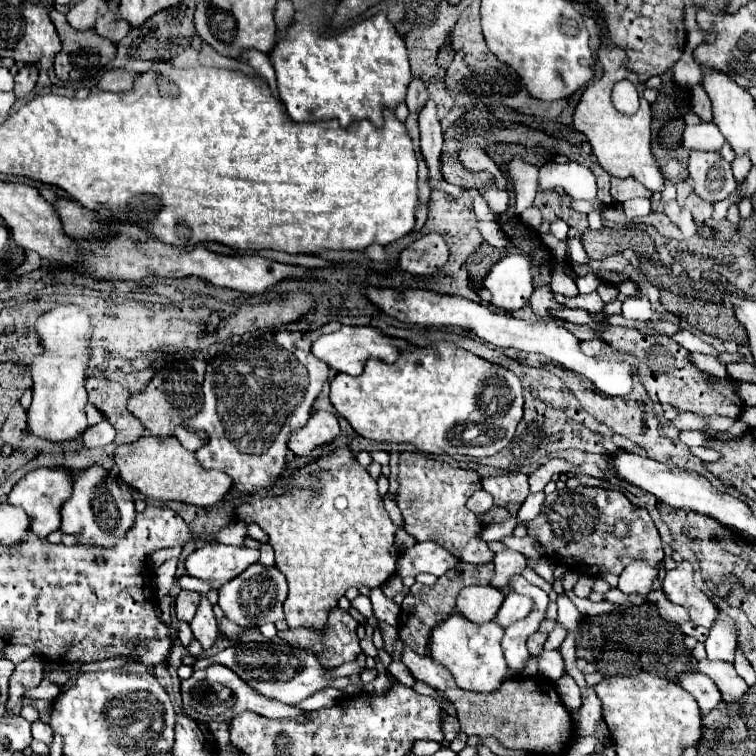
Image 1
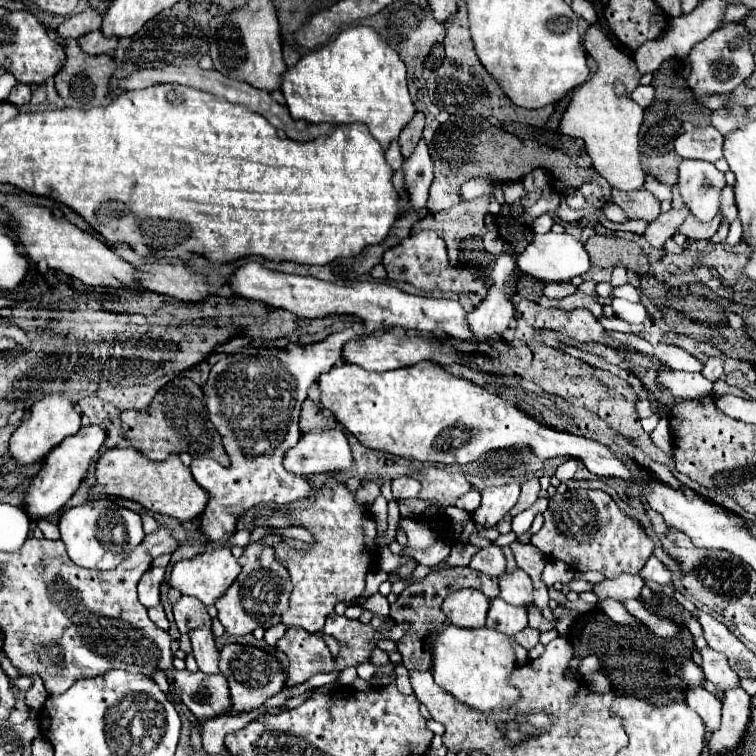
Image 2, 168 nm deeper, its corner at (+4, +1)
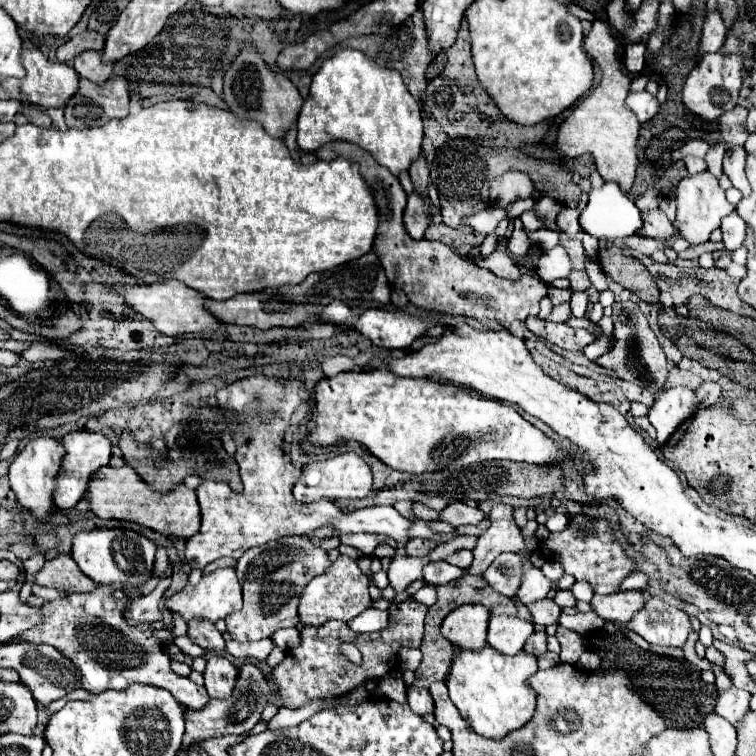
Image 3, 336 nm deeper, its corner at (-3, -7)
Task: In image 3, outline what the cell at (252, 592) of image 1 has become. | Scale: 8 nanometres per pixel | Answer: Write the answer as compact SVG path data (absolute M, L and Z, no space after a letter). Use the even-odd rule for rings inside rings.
M307 536L301 538L281 538L265 546L247 550L235 564L239 582L243 582L243 608L225 618L227 632L237 642L269 638L279 628L291 628L299 622L297 606L303 588L319 574L329 570L329 552L313 546Z

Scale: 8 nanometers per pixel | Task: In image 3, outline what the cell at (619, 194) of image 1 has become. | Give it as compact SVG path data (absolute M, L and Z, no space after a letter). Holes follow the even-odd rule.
M649 210L643 214L643 228L637 234L647 238L667 240L675 236L675 226L667 220L667 216L661 210Z

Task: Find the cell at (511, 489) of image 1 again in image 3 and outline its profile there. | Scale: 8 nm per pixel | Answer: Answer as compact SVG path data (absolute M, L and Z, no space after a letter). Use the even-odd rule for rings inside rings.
M497 504L489 514L491 526L489 530L477 538L477 544L473 548L473 564L469 568L469 574L483 576L483 572L491 566L491 562L501 552L525 552L525 542L521 538L519 528L513 522L513 508L505 504Z

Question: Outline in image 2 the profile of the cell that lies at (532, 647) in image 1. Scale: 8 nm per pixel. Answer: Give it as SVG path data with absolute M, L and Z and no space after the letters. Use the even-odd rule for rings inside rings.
M526 626L522 632L518 632L518 634L516 634L516 640L518 640L518 644L520 644L520 646L524 646L526 650L530 650L530 648L534 648L534 646L538 644L538 636L540 636L540 632L538 632L538 630L534 630L534 628Z

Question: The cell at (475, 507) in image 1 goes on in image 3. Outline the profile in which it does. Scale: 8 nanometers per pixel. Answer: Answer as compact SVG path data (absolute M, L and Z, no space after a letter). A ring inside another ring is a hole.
M453 502L447 504L441 512L439 512L439 520L447 522L453 528L465 526L465 524L479 524L485 518L485 514L479 508L467 506L463 502Z

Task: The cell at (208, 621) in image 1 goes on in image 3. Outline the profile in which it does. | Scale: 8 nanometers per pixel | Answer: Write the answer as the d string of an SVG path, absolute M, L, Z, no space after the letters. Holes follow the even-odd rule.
M213 654L211 660L207 660L207 670L203 674L209 698L219 698L219 700L229 698L235 688L237 674L239 674L237 666L233 666L225 656Z

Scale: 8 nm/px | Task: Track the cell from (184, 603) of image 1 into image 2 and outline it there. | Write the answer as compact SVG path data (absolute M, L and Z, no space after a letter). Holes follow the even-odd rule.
M182 596L174 604L174 620L180 632L190 632L198 626L210 626L210 616L206 612L206 606L198 602L198 598Z

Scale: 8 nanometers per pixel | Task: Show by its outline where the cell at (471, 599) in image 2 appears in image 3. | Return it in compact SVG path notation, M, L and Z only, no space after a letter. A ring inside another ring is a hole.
M465 604L459 606L457 610L453 610L441 624L441 634L457 648L465 648L465 650L481 650L487 646L487 622L489 622L489 610L485 610L485 606L481 604Z

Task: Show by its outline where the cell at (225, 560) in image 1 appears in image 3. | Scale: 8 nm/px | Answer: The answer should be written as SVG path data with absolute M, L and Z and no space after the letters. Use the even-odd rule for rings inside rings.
M219 568L209 576L203 576L197 586L185 586L181 592L169 596L165 600L165 608L173 614L181 614L185 622L191 620L209 620L217 622L237 610L241 610L243 600L241 600L241 584L237 580L237 574L233 568Z

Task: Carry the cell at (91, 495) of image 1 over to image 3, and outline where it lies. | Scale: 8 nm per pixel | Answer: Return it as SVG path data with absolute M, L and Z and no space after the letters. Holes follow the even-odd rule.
M91 530L77 532L73 538L73 560L79 570L89 576L97 584L123 584L123 586L139 586L151 578L153 562L155 562L155 544L141 534L131 530Z

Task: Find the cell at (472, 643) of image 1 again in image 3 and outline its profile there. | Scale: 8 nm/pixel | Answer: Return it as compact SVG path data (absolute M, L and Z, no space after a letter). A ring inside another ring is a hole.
M485 646L483 650L459 650L453 658L453 666L445 680L449 698L457 706L461 718L469 722L475 734L485 738L503 738L509 732L521 728L535 712L535 690L529 686L529 678L537 672L537 658L523 650L515 656L505 656Z

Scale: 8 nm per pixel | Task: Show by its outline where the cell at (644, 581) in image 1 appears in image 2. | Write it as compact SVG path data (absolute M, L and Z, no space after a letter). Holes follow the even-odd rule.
M620 574L614 580L604 580L602 584L596 584L594 594L598 598L626 600L626 598L638 598L642 586L644 586L644 580L638 574Z

